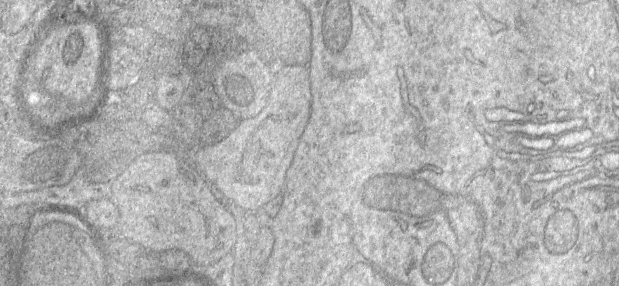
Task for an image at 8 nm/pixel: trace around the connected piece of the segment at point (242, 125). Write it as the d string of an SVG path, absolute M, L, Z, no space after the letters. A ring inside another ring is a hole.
M301 65L284 66L281 70L273 72L270 93L267 99L267 103L265 107L262 109L262 111L252 118L240 119L237 127L220 142L209 146L198 146L192 152L192 163L208 182L214 185L223 195L232 200L246 212L259 212L260 210L262 210L265 204L274 199L276 196L283 194L286 172L292 163L294 153L297 149L300 137L302 136L307 122L309 120L310 112L311 90L308 67Z

